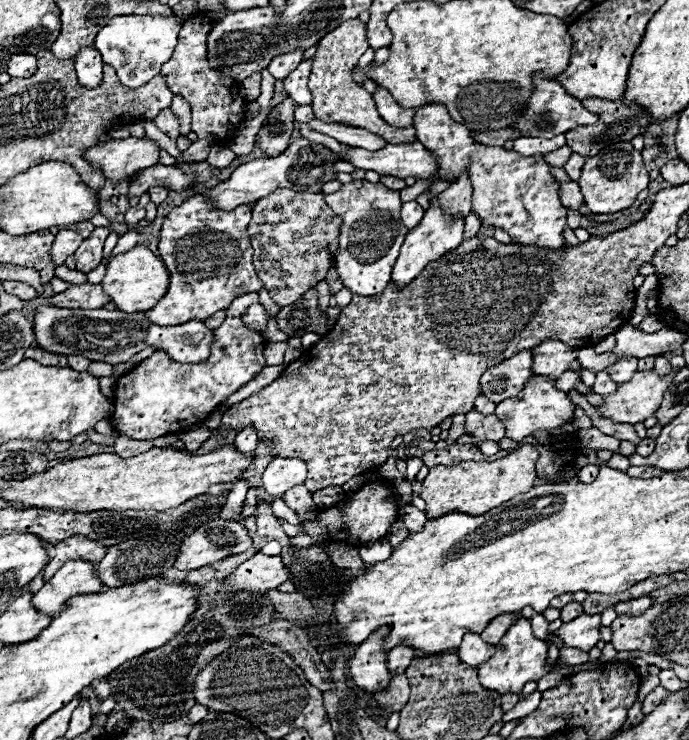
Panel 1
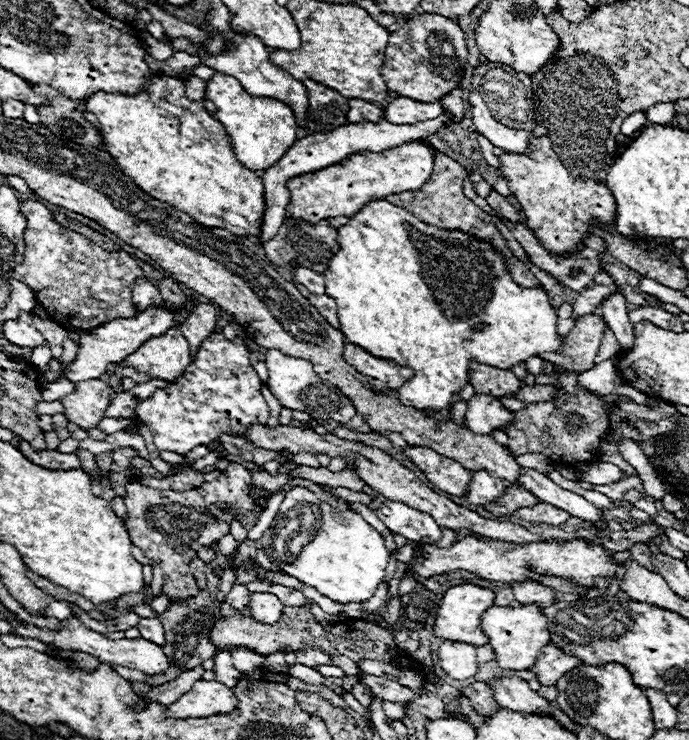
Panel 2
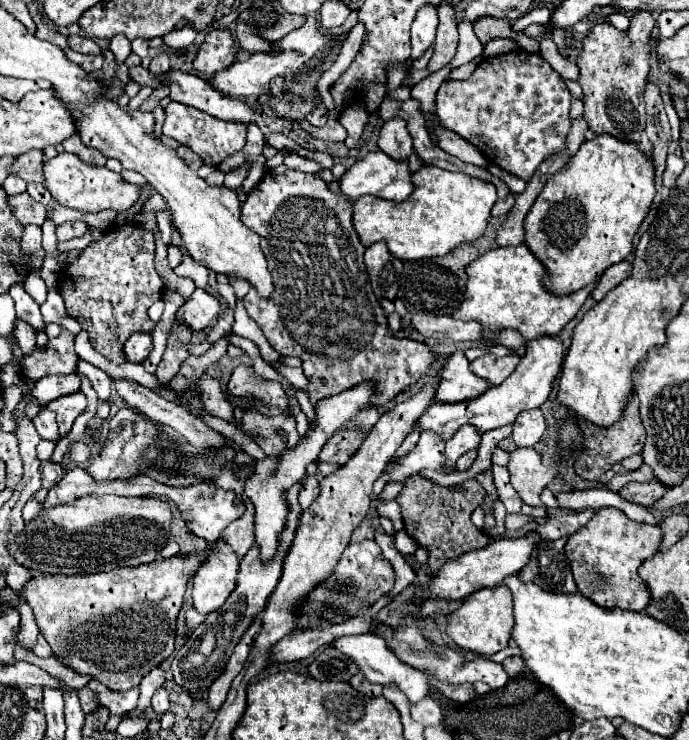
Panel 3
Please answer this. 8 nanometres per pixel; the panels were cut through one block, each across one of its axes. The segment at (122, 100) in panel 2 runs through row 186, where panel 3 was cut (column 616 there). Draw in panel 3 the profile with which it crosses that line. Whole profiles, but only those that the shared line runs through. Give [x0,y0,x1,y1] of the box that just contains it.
[524,134,654,296]

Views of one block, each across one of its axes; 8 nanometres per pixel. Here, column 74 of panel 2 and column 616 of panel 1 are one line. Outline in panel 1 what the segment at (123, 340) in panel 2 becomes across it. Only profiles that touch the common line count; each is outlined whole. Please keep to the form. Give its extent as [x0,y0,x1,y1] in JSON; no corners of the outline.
[606,356,638,382]

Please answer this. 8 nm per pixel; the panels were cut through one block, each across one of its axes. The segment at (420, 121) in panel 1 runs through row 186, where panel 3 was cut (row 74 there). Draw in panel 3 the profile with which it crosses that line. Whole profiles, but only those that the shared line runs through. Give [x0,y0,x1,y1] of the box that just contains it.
[436,50,572,182]

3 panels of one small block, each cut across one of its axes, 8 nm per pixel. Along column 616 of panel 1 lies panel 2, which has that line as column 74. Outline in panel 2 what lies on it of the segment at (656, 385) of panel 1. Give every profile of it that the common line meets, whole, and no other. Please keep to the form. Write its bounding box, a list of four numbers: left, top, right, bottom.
[60,378,110,430]

